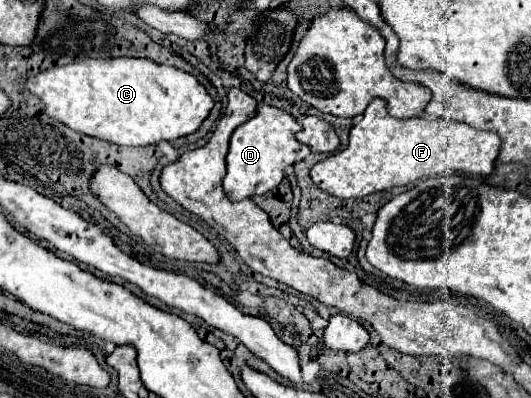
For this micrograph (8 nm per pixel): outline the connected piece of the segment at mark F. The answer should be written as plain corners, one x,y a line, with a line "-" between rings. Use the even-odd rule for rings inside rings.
372,99
362,113
362,119
350,129
348,147
318,161
312,167
310,177
332,197
360,199
370,193
402,187
422,177
442,173
488,175
494,169
498,149
500,139
492,131
478,131
466,123
450,119
396,119
388,113
386,101

